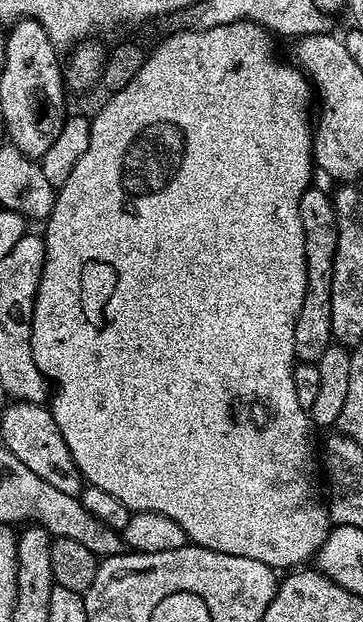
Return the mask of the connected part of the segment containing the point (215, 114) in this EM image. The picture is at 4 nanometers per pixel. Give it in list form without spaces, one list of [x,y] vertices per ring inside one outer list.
[[[239,21],[239,22],[238,22],[238,23],[230,23],[230,24],[229,24],[229,25],[223,25],[223,26],[222,26],[222,27],[214,27],[214,28],[213,28],[213,29],[193,29],[193,28],[191,28],[191,27],[184,27],[184,28],[181,28],[181,30],[182,30],[182,31],[181,31],[181,33],[172,33],[172,34],[170,34],[170,35],[169,35],[169,37],[168,37],[168,38],[166,38],[166,39],[165,39],[165,41],[164,41],[164,42],[162,42],[162,43],[161,43],[161,45],[160,45],[160,46],[158,46],[158,47],[157,47],[157,49],[156,49],[156,50],[154,50],[154,51],[153,51],[153,53],[152,53],[152,51],[151,51],[151,52],[149,52],[149,53],[148,53],[148,54],[147,54],[147,57],[146,57],[146,59],[145,59],[145,61],[144,61],[144,62],[143,62],[143,63],[142,63],[142,67],[141,67],[141,70],[140,70],[140,71],[138,71],[138,75],[135,75],[135,76],[134,76],[134,79],[132,79],[132,81],[130,81],[130,83],[128,83],[128,85],[126,85],[126,87],[124,87],[124,89],[122,89],[122,90],[118,90],[118,91],[116,91],[116,92],[113,92],[113,93],[112,93],[112,94],[111,94],[111,96],[109,96],[109,97],[108,97],[108,98],[110,98],[110,99],[109,99],[109,101],[108,101],[108,102],[106,102],[106,103],[105,103],[105,105],[104,105],[104,106],[102,106],[102,107],[101,107],[101,109],[100,109],[100,114],[98,114],[98,115],[97,115],[97,117],[95,117],[95,116],[93,116],[93,117],[92,117],[92,118],[91,118],[91,122],[92,122],[92,131],[91,131],[91,137],[90,137],[90,147],[86,147],[86,155],[82,155],[82,159],[78,159],[78,163],[74,163],[74,171],[70,171],[70,179],[66,179],[66,183],[65,183],[65,184],[64,184],[64,185],[61,185],[61,186],[59,186],[59,189],[58,189],[58,192],[57,192],[57,195],[56,195],[56,202],[55,202],[55,203],[54,203],[54,207],[53,207],[53,213],[52,213],[52,214],[51,214],[51,215],[49,215],[49,217],[48,217],[48,219],[47,219],[47,220],[46,220],[46,224],[45,224],[45,225],[44,225],[44,226],[43,226],[43,227],[45,227],[45,229],[44,229],[44,230],[42,230],[42,236],[43,236],[43,238],[44,238],[44,270],[43,270],[43,271],[42,271],[42,279],[41,279],[41,280],[40,280],[40,286],[39,286],[39,287],[38,287],[38,295],[37,295],[37,296],[36,296],[36,302],[35,302],[35,303],[34,303],[34,311],[33,311],[33,312],[32,312],[32,358],[33,358],[33,359],[34,359],[34,363],[35,363],[35,364],[36,364],[36,366],[37,366],[37,367],[38,367],[38,369],[39,369],[39,370],[40,370],[40,371],[42,371],[42,372],[43,372],[43,373],[44,373],[44,376],[45,376],[45,377],[47,377],[47,378],[48,378],[48,380],[49,380],[49,382],[51,382],[51,384],[52,384],[52,385],[53,385],[53,386],[54,386],[54,392],[53,392],[53,393],[52,393],[52,394],[51,394],[51,397],[50,397],[50,408],[51,408],[51,411],[52,411],[52,418],[53,418],[53,419],[54,419],[54,423],[58,423],[58,427],[59,427],[59,428],[60,428],[60,430],[61,430],[61,431],[62,431],[62,437],[63,437],[63,439],[64,439],[64,442],[65,442],[65,443],[66,443],[66,445],[67,445],[67,446],[68,446],[68,447],[70,447],[70,453],[71,453],[71,455],[72,455],[72,458],[73,458],[73,459],[74,459],[74,463],[75,463],[75,464],[76,464],[76,465],[77,465],[77,466],[78,466],[78,468],[79,468],[79,469],[80,469],[80,476],[81,476],[81,477],[83,477],[83,478],[84,478],[84,480],[85,480],[85,482],[87,482],[87,484],[88,484],[88,485],[93,485],[93,486],[94,486],[94,487],[98,487],[98,488],[99,488],[99,489],[101,489],[101,490],[102,490],[102,491],[106,491],[106,492],[107,492],[107,493],[109,493],[109,494],[110,494],[110,495],[114,495],[114,499],[118,499],[118,500],[119,500],[119,501],[121,501],[121,502],[122,502],[122,503],[123,503],[123,505],[125,505],[125,506],[126,506],[126,508],[128,508],[128,510],[130,510],[130,511],[131,511],[131,512],[132,512],[132,513],[161,513],[161,514],[162,514],[162,515],[166,515],[166,516],[167,516],[167,517],[169,517],[169,518],[170,518],[170,519],[174,519],[174,523],[178,523],[178,527],[182,527],[182,531],[186,531],[186,535],[187,535],[187,536],[188,536],[188,540],[189,540],[189,542],[191,542],[191,544],[193,544],[193,545],[201,545],[201,546],[202,546],[202,547],[206,547],[206,548],[207,548],[207,549],[209,549],[209,550],[210,550],[210,551],[218,551],[218,552],[219,552],[219,553],[225,553],[225,554],[226,554],[226,555],[242,555],[242,556],[243,556],[243,557],[245,557],[245,558],[246,558],[246,559],[258,559],[258,563],[266,563],[266,564],[267,564],[267,565],[268,565],[268,566],[269,566],[269,567],[271,567],[271,568],[272,568],[272,569],[275,569],[275,570],[277,570],[277,571],[292,571],[292,570],[295,570],[295,569],[296,569],[296,568],[297,568],[297,567],[304,567],[304,566],[307,566],[307,565],[308,565],[308,564],[309,564],[309,562],[311,562],[311,561],[312,561],[312,560],[313,560],[313,558],[315,558],[315,555],[316,555],[316,552],[318,552],[318,551],[319,551],[319,549],[321,549],[321,548],[322,548],[322,546],[324,546],[324,541],[325,541],[325,540],[327,540],[327,538],[328,538],[328,535],[329,535],[329,532],[330,532],[330,518],[329,518],[329,516],[328,516],[328,507],[327,507],[327,504],[326,504],[326,497],[325,497],[325,494],[324,494],[324,493],[323,493],[323,492],[322,492],[322,485],[321,485],[321,482],[320,482],[320,485],[319,485],[319,483],[318,483],[318,482],[316,482],[316,469],[317,469],[317,473],[318,473],[318,449],[315,449],[315,447],[314,447],[314,446],[312,446],[312,432],[314,432],[314,426],[313,426],[313,424],[312,424],[312,418],[311,418],[311,416],[310,416],[310,413],[309,413],[309,410],[306,410],[306,409],[304,409],[304,408],[303,408],[303,407],[302,407],[302,403],[298,403],[298,394],[297,394],[297,392],[295,392],[295,391],[294,391],[294,375],[293,375],[293,374],[292,374],[292,370],[293,370],[293,368],[294,368],[294,366],[295,366],[295,365],[296,365],[296,364],[297,364],[297,360],[296,360],[296,348],[295,348],[295,347],[294,347],[294,327],[295,327],[295,326],[296,326],[296,316],[298,316],[298,314],[299,314],[299,313],[300,313],[300,312],[301,312],[301,311],[302,311],[302,303],[303,303],[303,302],[304,302],[304,296],[305,296],[305,295],[306,295],[306,291],[307,291],[307,290],[308,290],[308,272],[307,272],[307,271],[306,271],[306,239],[305,239],[305,238],[304,238],[304,232],[303,232],[303,231],[302,231],[302,219],[301,219],[301,218],[300,218],[300,212],[299,212],[299,211],[298,211],[298,203],[299,203],[299,202],[300,202],[300,200],[301,200],[301,199],[302,199],[302,195],[303,195],[303,194],[304,194],[304,193],[305,193],[305,192],[306,192],[306,191],[307,191],[307,189],[308,189],[308,188],[309,188],[309,187],[310,187],[310,186],[311,186],[311,185],[312,185],[312,184],[313,184],[313,181],[312,181],[312,173],[313,173],[313,174],[314,174],[314,160],[313,160],[313,157],[312,157],[312,135],[313,135],[313,132],[314,132],[314,125],[313,125],[313,122],[312,122],[312,121],[311,121],[311,120],[310,120],[310,113],[309,113],[309,117],[308,117],[308,93],[309,93],[309,97],[310,97],[310,81],[309,81],[309,78],[308,78],[308,77],[307,77],[307,76],[305,76],[305,74],[304,74],[304,73],[303,73],[303,72],[301,72],[301,70],[300,70],[300,69],[299,69],[299,68],[297,68],[297,66],[296,66],[296,65],[295,65],[295,64],[292,64],[292,65],[293,65],[293,66],[292,66],[292,65],[283,65],[283,63],[282,63],[282,62],[280,62],[280,61],[275,61],[275,59],[274,59],[274,58],[272,58],[272,39],[274,39],[274,37],[273,37],[273,34],[272,34],[272,33],[271,33],[271,32],[269,32],[269,30],[267,30],[267,29],[265,29],[265,28],[264,28],[264,26],[262,26],[262,25],[255,25],[255,23],[253,23],[253,22],[252,22],[252,21]]]

